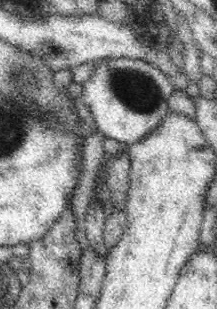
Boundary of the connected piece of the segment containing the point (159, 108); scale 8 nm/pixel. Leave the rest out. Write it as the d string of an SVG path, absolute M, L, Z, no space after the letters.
M111 58L108 67L101 67L85 84L82 102L89 108L98 129L120 145L144 141L170 115L168 99L176 93L170 74L158 66L136 58Z

